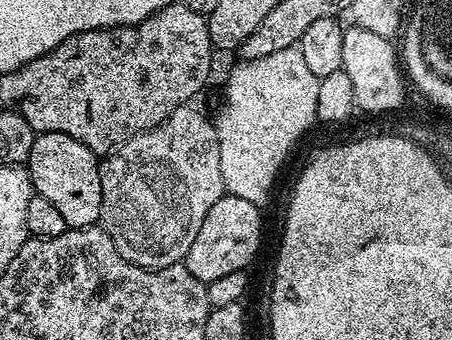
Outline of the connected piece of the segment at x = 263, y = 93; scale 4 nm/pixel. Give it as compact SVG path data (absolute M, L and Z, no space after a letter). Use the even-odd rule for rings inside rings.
M298 46L277 50L268 56L258 56L256 60L243 60L227 76L227 101L223 113L214 121L217 142L221 150L221 178L228 196L245 198L260 206L271 196L275 179L287 160L287 155L295 148L295 143L316 123L317 94L320 77L309 70Z

